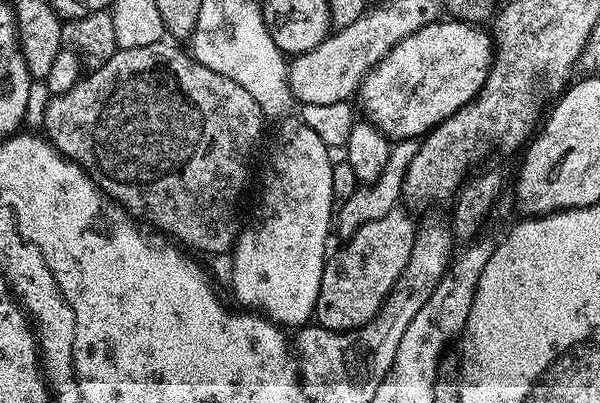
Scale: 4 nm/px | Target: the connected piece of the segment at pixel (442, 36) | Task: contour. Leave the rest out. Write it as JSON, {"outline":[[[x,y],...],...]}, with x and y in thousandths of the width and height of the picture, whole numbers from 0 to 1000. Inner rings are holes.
{"outline":[[[748,42],[743,50],[743,57],[713,57],[685,82],[685,92],[672,92],[672,102],[665,102],[658,122],[647,127],[602,203],[598,248],[602,246],[602,266],[608,273],[607,293],[632,318],[650,350],[700,347],[740,295],[752,290],[752,280],[783,256],[798,221],[805,221],[805,201],[812,201],[825,124],[820,84],[800,65],[772,57],[765,47]]]}

